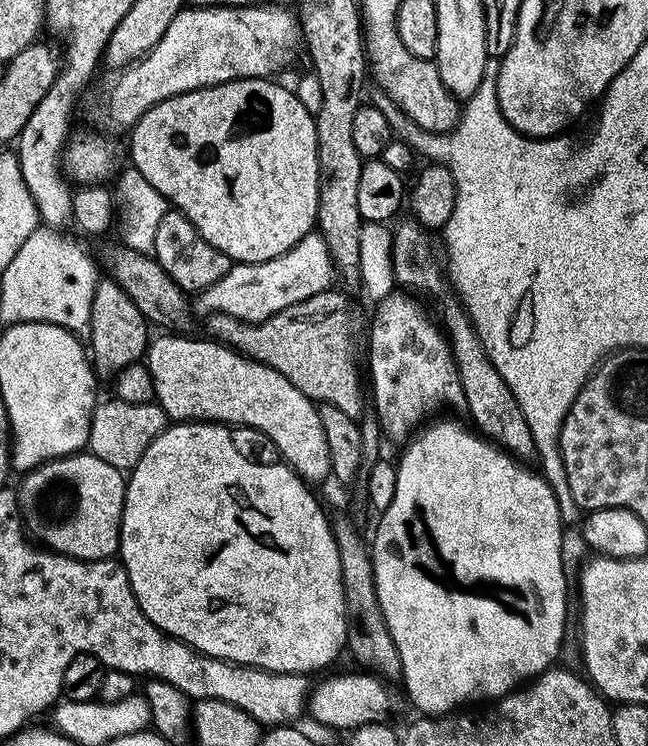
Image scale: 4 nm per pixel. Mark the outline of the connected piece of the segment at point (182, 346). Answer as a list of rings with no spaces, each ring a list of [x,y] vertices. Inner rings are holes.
[[[160,336],[151,341],[146,353],[146,365],[152,376],[154,400],[172,422],[219,422],[225,426],[241,424],[257,428],[280,451],[279,459],[300,475],[301,480],[329,479],[330,446],[326,446],[326,430],[322,430],[317,405],[302,390],[298,390],[278,370],[241,355],[235,348],[217,343],[211,338],[187,340],[184,336]]]

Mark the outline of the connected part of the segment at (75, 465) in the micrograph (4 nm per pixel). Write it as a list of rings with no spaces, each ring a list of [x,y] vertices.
[[[81,450],[76,453],[80,460],[71,456],[47,460],[48,476],[52,476],[52,488],[48,488],[48,496],[42,500],[44,507],[44,540],[51,551],[61,552],[75,560],[111,560],[120,551],[120,531],[122,530],[122,514],[124,513],[124,486],[126,476],[123,471],[115,469],[102,461],[95,453]]]

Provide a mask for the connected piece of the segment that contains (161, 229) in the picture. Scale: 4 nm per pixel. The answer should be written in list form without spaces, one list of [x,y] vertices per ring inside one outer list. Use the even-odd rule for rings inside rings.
[[[175,210],[162,214],[162,219],[158,221],[151,255],[185,294],[205,292],[210,286],[214,286],[214,282],[218,282],[218,278],[228,273],[234,263],[225,252],[218,250],[210,242],[206,242],[202,234],[198,234],[190,218]]]

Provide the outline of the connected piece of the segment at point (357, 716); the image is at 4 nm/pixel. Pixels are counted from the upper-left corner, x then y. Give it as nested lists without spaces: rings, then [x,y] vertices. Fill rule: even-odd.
[[[368,670],[340,672],[325,680],[315,681],[307,697],[306,712],[311,719],[337,730],[351,730],[367,724],[383,724],[388,715],[399,706],[400,700],[391,692],[383,679]],[[388,687],[388,688],[387,688]]]

